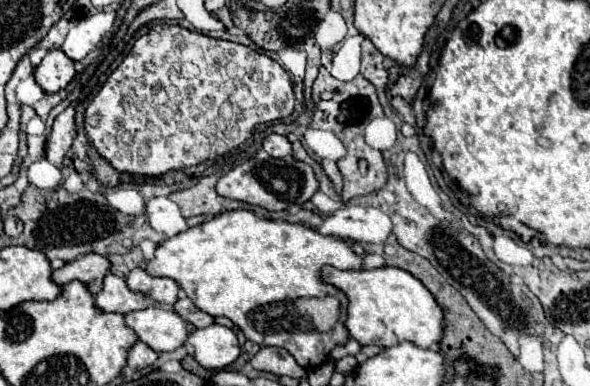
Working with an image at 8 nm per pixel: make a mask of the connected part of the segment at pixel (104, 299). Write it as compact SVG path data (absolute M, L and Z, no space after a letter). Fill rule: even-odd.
M108 273L102 291L94 297L94 303L104 313L126 315L130 311L140 311L152 307L154 301L142 293L134 293L126 287L126 281L114 273Z

